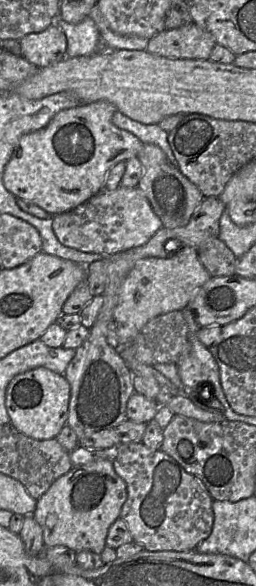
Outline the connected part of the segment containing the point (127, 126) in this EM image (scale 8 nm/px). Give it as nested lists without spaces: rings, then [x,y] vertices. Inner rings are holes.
[[[119,111],[112,116],[112,123],[119,129],[125,130],[136,136],[143,144],[154,144],[161,148],[168,160],[176,165],[175,157],[167,141],[168,132],[158,124],[142,124],[134,121]]]

